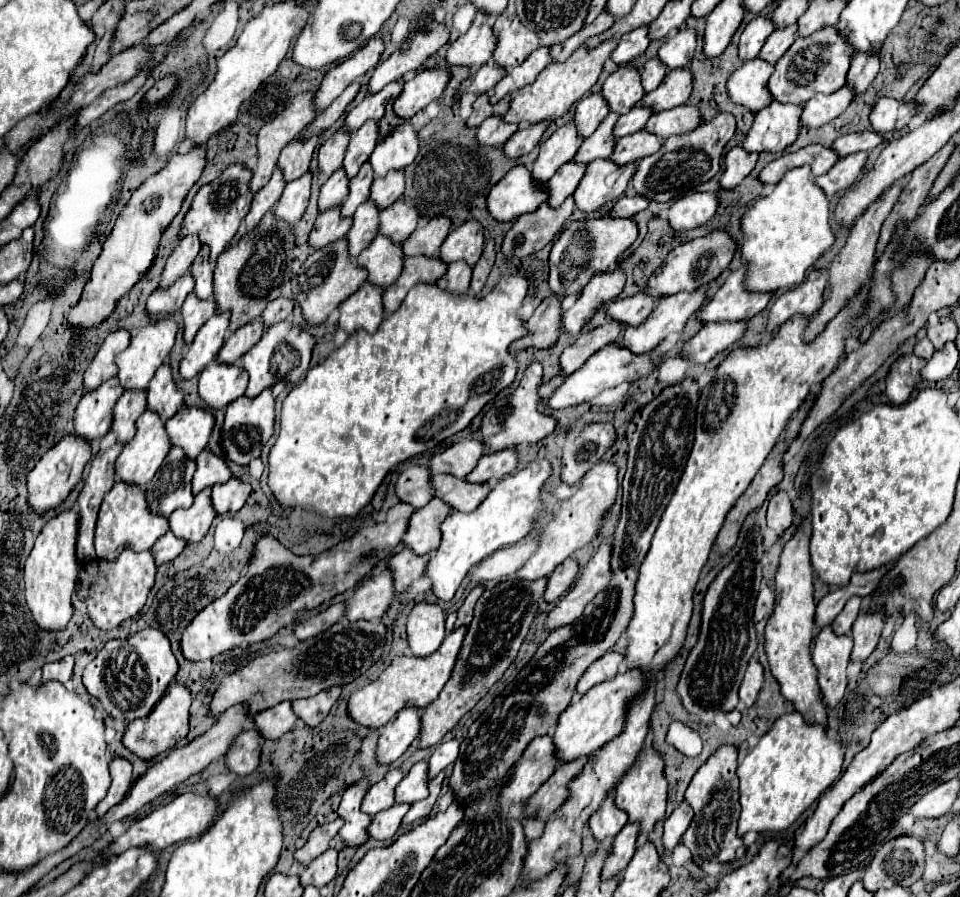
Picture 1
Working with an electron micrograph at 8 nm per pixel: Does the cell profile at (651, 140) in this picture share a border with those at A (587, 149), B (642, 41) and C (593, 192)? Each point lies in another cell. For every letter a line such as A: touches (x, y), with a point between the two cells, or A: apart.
A: touches (613, 147)
B: apart
C: touches (621, 164)

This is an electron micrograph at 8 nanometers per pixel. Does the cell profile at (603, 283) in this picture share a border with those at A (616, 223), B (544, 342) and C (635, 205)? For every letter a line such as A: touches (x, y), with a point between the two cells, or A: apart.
A: touches (593, 277)
B: touches (561, 321)
C: apart

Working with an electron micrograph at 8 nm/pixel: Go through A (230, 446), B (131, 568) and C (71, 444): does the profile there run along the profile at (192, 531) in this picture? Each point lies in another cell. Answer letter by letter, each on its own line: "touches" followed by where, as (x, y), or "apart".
A: apart
B: apart
C: apart

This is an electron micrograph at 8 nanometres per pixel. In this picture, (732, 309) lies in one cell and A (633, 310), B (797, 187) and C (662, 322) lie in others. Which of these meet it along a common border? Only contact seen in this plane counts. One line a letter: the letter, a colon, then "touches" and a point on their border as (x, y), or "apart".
A: apart
B: touches (748, 290)
C: touches (700, 306)

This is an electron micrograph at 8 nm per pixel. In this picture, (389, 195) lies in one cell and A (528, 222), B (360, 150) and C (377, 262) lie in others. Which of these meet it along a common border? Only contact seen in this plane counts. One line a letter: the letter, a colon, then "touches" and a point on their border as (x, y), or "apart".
A: apart
B: apart
C: apart

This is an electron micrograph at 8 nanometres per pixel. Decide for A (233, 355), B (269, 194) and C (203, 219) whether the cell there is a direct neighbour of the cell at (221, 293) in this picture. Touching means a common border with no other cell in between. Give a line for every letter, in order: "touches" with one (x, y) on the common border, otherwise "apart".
A: touches (244, 325)
B: touches (260, 220)
C: touches (220, 254)

